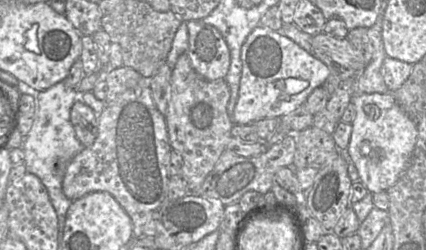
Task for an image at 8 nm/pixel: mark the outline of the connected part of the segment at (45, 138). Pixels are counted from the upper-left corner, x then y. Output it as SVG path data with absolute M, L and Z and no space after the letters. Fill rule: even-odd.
M63 81L39 91L35 97L35 119L21 146L25 155L24 164L27 173L37 176L47 189L50 201L57 213L60 232L62 232L67 211L72 203L72 200L67 198L62 191L64 172L68 163L84 148L75 135L70 121L70 110L75 102L81 101L83 93L66 86Z

